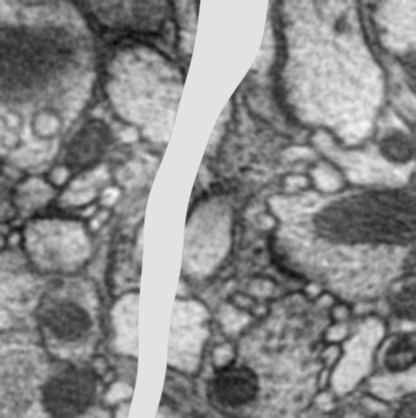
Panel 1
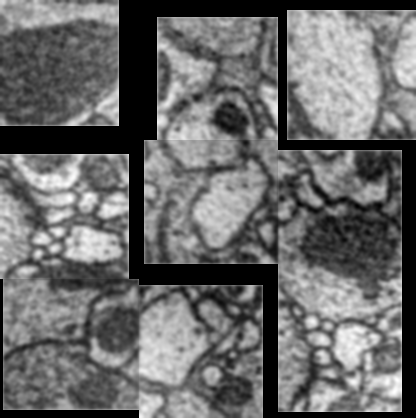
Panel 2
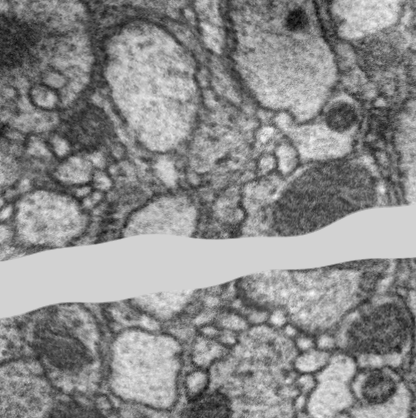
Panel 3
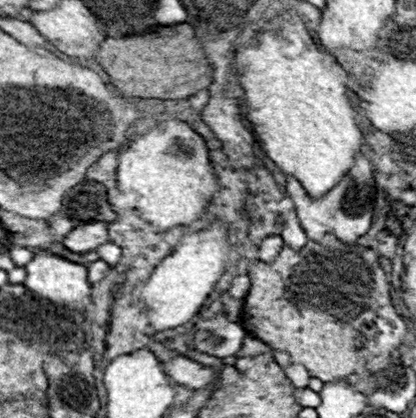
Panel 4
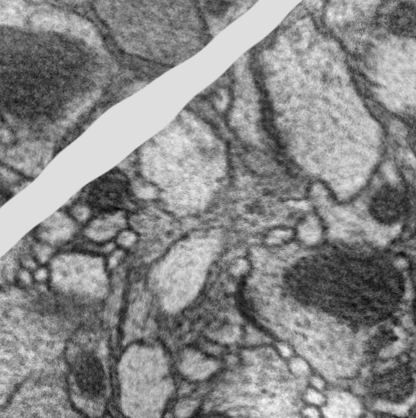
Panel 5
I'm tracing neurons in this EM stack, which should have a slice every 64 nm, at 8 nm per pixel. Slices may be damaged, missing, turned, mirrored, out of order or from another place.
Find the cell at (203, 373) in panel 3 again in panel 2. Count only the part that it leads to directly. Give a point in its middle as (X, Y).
(212, 375)

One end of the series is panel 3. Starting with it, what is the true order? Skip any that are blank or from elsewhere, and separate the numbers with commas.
3, 1, 5, 4, 2

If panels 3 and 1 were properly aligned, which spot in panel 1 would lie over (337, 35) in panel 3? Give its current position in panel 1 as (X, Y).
(381, 43)

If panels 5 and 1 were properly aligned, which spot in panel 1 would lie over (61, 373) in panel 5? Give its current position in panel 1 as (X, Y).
(34, 329)

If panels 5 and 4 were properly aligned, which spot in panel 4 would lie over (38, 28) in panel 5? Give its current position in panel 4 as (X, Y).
(43, 83)

